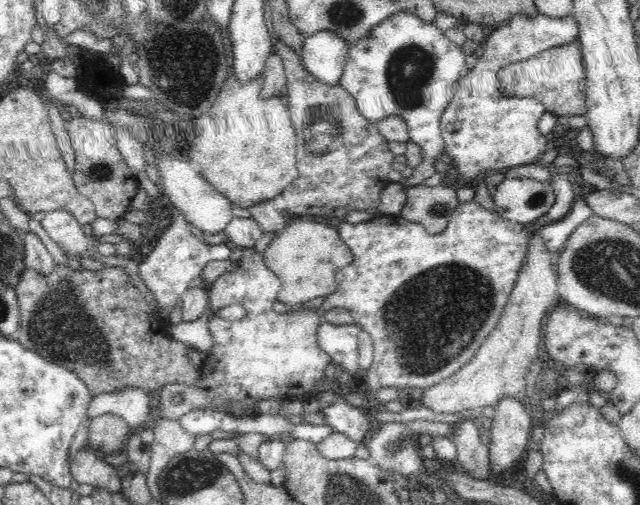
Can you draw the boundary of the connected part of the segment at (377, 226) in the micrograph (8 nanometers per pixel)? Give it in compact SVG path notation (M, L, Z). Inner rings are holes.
M473 201L459 202L454 212L452 212L446 228L440 234L428 234L424 226L410 222L400 214L379 214L370 220L360 220L356 224L344 221L336 227L343 243L352 251L353 260L348 266L338 270L336 274L337 288L332 294L325 296L319 310L321 310L321 314L325 314L332 308L345 308L354 317L355 324L359 325L372 337L374 341L373 362L369 370L366 371L366 377L362 378L364 391L370 397L374 397L379 389L391 387L416 393L434 387L436 384L441 384L446 378L458 373L460 368L472 360L477 350L482 347L482 344L485 344L487 336L496 328L504 307L509 301L511 290L517 281L518 271L526 258L527 240L531 233L530 226L506 220L496 213L490 213L490 211Z

